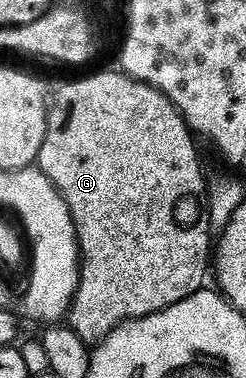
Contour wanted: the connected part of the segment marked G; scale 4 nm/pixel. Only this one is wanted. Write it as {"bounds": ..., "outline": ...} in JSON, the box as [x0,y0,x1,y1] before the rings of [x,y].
{"bounds":[36,73,212,343],"outline":[[[90,73],[87,77],[78,77],[58,90],[53,90],[52,100],[46,114],[46,134],[36,158],[37,168],[60,191],[64,203],[68,203],[70,218],[74,224],[74,234],[78,240],[78,286],[70,301],[68,324],[87,343],[97,343],[110,330],[116,328],[122,321],[132,321],[149,313],[158,313],[164,307],[172,307],[172,303],[180,303],[180,299],[190,297],[197,289],[207,284],[208,266],[212,261],[212,230],[210,217],[206,213],[205,195],[208,188],[207,178],[202,178],[202,165],[198,162],[198,149],[194,146],[195,134],[186,126],[186,120],[178,114],[178,108],[169,101],[158,89],[153,89],[148,83],[138,81],[127,73]]]}

